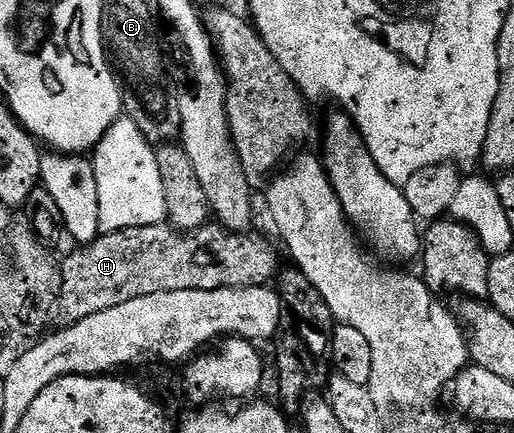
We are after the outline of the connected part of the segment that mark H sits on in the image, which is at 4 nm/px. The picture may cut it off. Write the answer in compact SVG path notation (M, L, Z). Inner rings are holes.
M163 222L161 224L153 224L152 226L136 226L135 228L129 228L128 230L120 230L119 232L102 232L95 238L94 241L90 244L84 244L78 247L75 247L73 250L74 253L71 254L70 257L67 258L66 261L61 261L60 271L62 274L62 290L60 293L60 312L62 308L62 312L67 317L65 318L67 321L73 322L75 320L83 320L84 318L88 318L92 314L100 314L100 310L112 310L112 306L120 306L123 302L132 302L132 298L144 298L148 294L160 294L161 292L171 292L172 290L220 290L221 288L261 288L263 286L269 285L271 281L278 276L280 271L280 263L278 264L278 252L273 248L272 245L269 244L268 241L265 240L262 236L250 236L251 234L243 234L240 232L232 232L222 227L221 224L217 222L208 222L204 226L200 226L196 230L192 230L191 232L180 232L176 228L171 228L169 223Z

